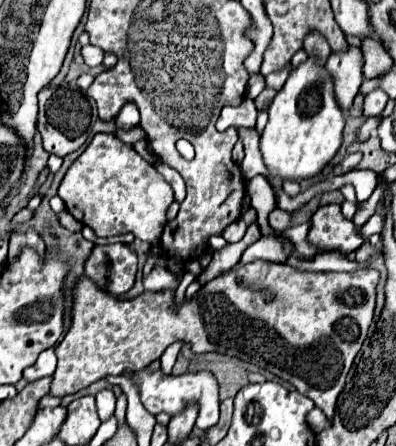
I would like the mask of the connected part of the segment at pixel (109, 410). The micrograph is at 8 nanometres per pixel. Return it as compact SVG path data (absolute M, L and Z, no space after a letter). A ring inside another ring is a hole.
M110 388L102 390L96 394L96 406L98 406L98 416L100 420L108 420L110 416L114 416L114 408L116 408L116 396Z

